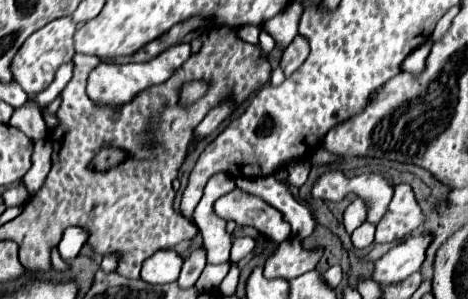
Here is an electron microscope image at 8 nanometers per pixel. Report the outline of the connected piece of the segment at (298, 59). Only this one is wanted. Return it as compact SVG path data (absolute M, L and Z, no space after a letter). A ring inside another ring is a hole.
M297 35L295 39L293 39L293 43L285 49L285 53L283 53L282 58L280 60L280 67L283 69L285 76L289 77L298 69L299 65L307 59L307 55L309 55L309 43L301 37L301 35ZM286 59L287 59L287 71L286 71Z

